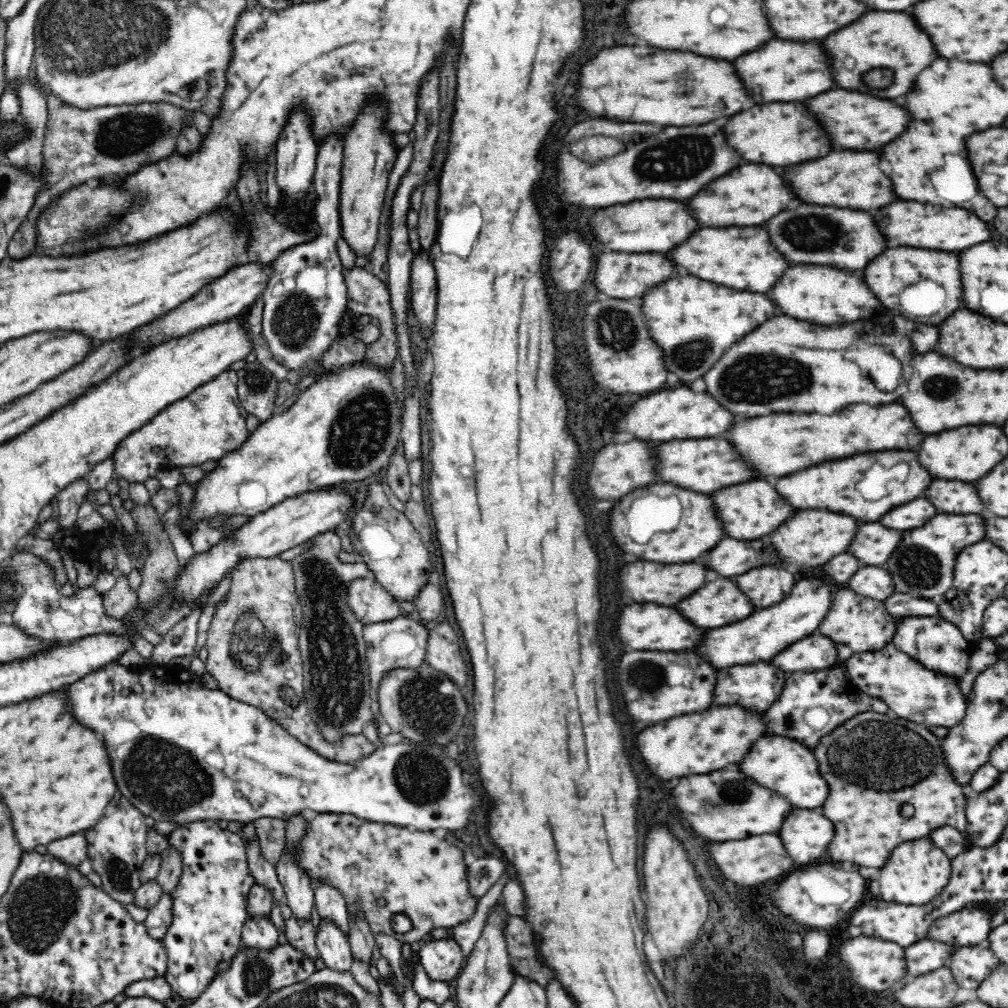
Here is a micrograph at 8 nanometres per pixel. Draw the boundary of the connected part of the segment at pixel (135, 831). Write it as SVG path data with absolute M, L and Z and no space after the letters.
M117 790L102 819L84 832L88 842L87 857L92 863L92 870L101 878L101 890L117 902L133 903L135 893L140 888L139 872L147 857L148 824L144 813L134 808Z

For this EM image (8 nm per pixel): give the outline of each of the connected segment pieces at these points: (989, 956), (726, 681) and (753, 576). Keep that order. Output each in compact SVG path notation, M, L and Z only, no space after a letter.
M981 944L954 949L947 967L952 971L958 988L976 990L988 972L1001 964L990 948Z
M769 661L720 669L717 671L716 684L712 692L712 708L740 706L750 713L764 714L771 704L778 700L784 680L786 680L786 672L776 668L776 665L772 665Z
M762 566L742 576L736 576L736 584L752 600L750 603L754 610L759 610L783 601L796 584L796 578L782 568Z

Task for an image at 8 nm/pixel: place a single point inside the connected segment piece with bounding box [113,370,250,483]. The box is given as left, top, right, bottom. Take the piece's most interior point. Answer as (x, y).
(208, 423)

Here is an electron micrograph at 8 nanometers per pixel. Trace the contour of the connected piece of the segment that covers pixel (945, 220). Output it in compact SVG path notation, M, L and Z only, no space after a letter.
M894 202L888 208L882 208L890 218L890 224L880 228L888 240L896 240L900 246L914 246L914 248L930 248L930 250L964 250L968 246L980 244L990 240L992 230L986 222L982 222L976 214L964 208L944 208L932 204L916 204L916 202Z

